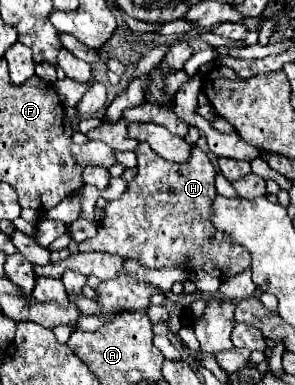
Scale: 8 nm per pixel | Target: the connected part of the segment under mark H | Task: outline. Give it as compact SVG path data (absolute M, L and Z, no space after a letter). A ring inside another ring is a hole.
M138 144L136 148L138 156L138 174L134 180L128 184L128 190L116 198L110 200L104 208L106 216L98 226L98 234L90 240L80 242L80 252L108 252L108 254L118 254L124 260L140 260L140 264L146 264L146 268L206 268L208 274L214 274L216 278L228 276L228 274L240 274L250 266L250 252L242 248L240 244L234 244L230 236L222 236L210 220L210 202L214 202L216 188L214 188L214 178L216 170L208 156L200 148L192 148L190 160L178 164L178 162L168 162L162 160L148 144Z

